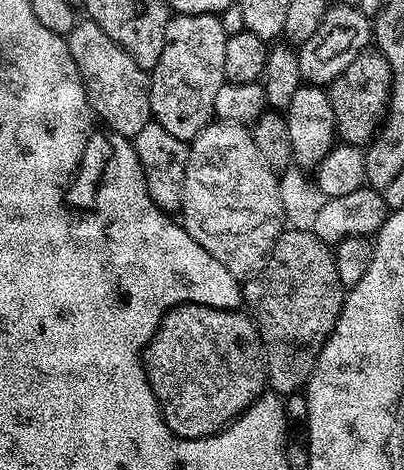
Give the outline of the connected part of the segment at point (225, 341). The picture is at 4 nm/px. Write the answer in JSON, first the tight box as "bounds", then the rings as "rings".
{"bounds":[143,303,267,439],"rings":[[[186,303],[169,310],[143,354],[146,379],[156,396],[162,418],[174,435],[184,439],[217,434],[265,393],[267,387],[265,351],[258,328],[242,310],[214,309]]]}

